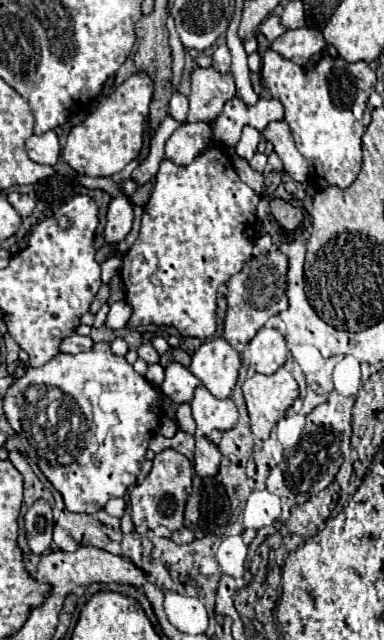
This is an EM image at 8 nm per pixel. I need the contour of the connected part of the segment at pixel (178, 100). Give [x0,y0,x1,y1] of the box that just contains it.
[169,93,189,123]

